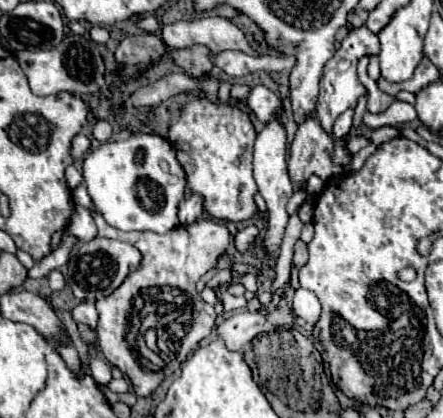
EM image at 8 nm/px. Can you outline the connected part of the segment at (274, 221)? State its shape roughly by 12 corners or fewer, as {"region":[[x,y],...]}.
{"region":[[275,116],[257,134],[255,182],[269,208],[263,240],[277,260],[293,196],[287,132]]}

